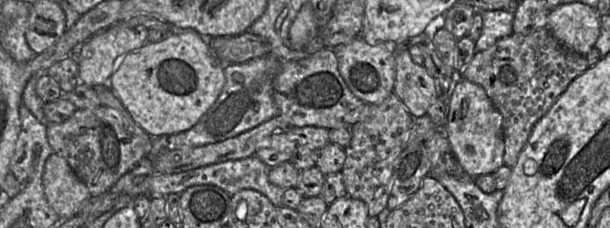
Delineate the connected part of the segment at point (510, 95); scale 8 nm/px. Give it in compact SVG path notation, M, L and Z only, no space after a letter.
M542 28L528 35L513 33L498 40L488 49L475 53L471 62L459 75L483 87L496 109L501 113L505 144L503 161L504 165L513 168L536 123L550 110L569 84L588 68L585 56L567 50L548 28Z

